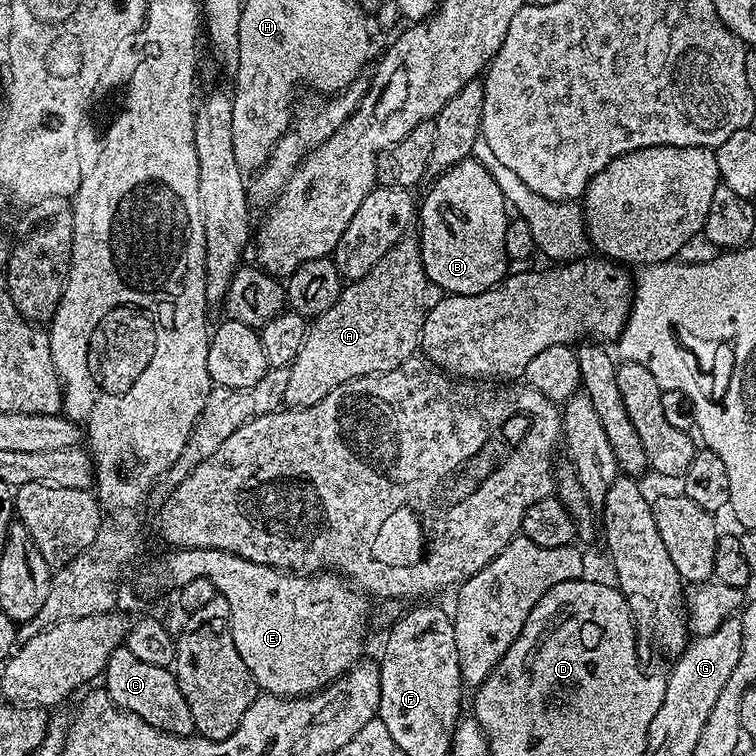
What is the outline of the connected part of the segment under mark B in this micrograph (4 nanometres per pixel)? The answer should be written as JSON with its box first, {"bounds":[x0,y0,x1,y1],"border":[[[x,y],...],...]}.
{"bounds":[418,158,510,296],"border":[[[469,158],[450,166],[442,175],[431,181],[432,189],[418,204],[418,235],[424,275],[429,285],[441,288],[450,296],[473,296],[489,292],[510,272],[506,254],[506,226],[510,219],[510,205],[505,200],[498,182],[475,158]]]}

